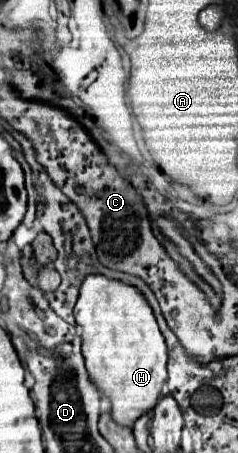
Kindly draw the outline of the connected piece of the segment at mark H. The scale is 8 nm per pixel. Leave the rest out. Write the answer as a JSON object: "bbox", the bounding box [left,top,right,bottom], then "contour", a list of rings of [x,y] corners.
{"bbox":[74,272,168,426],"contour":[[[96,272],[88,274],[80,286],[74,318],[82,326],[82,354],[90,378],[110,398],[112,418],[132,426],[138,416],[156,406],[166,380],[168,350],[148,300],[136,286]]]}

